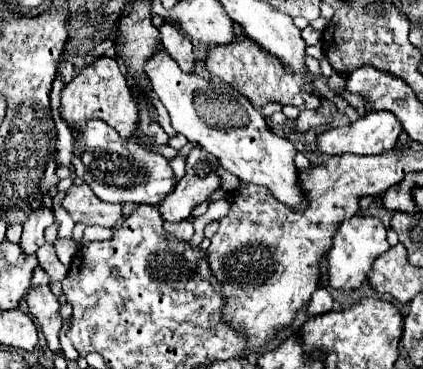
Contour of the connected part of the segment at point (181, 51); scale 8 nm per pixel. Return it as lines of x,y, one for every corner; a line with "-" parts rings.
163,23
159,27
161,31
161,43
165,47
165,51
179,63
179,67
185,73
193,73
195,69
195,55
193,55
193,45
187,39
187,35
183,35
173,23

